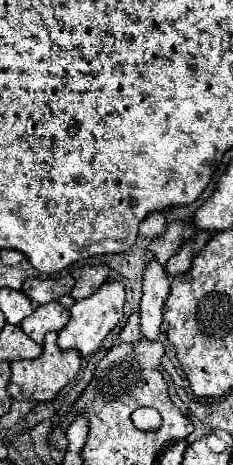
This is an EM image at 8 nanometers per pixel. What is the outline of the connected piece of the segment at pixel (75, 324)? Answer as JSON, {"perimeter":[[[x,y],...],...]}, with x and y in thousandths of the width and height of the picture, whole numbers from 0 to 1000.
{"perimeter":[[[451,606],[399,637],[382,637],[365,645],[330,645],[322,658],[296,667],[305,684],[296,684],[288,701],[253,714],[253,727],[245,727],[253,748],[330,748],[356,766],[425,753],[442,727],[519,688],[528,654],[536,654],[536,615],[519,606]]]}

